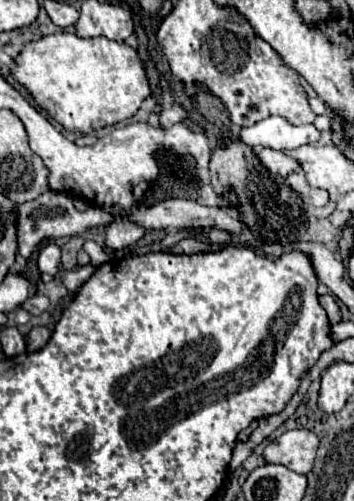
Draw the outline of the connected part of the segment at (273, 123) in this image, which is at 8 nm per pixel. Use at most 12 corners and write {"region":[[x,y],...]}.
{"region":[[270,116],[242,128],[252,148],[294,150],[318,142],[314,124],[290,126]]}

